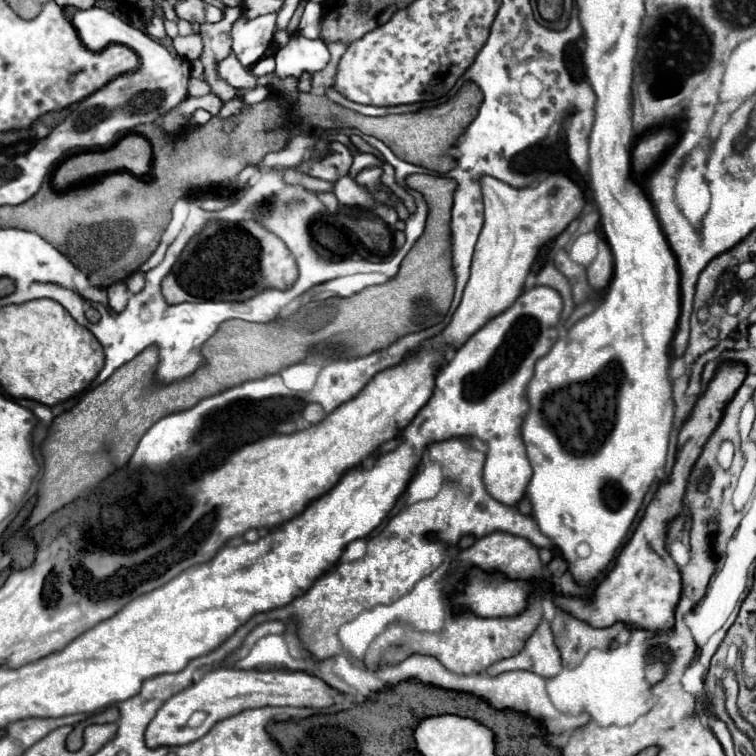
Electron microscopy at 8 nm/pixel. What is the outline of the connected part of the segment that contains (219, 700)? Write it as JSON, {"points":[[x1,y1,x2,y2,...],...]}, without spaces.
{"points":[[215,668,207,672,197,684,171,696,155,714,145,732,147,748,159,746,183,746,205,736,217,722,231,718,249,708,261,706,309,706,327,708,339,692,329,688,323,680,305,672,291,670,239,670,239,668]]}

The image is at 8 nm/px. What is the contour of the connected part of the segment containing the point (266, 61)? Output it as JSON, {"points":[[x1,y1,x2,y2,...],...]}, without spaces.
{"points":[[263,58,263,60,259,60,253,68,251,68,251,72,255,74,255,76,263,76,263,74,269,74,269,72,273,72,275,70,275,60,273,58]]}

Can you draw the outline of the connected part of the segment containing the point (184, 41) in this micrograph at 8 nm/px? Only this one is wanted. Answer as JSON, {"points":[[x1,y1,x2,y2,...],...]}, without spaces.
{"points":[[189,34,189,36,183,36,183,38,177,36,173,40,173,46,175,46,177,54,181,58,187,58,187,60,195,60,203,52,203,40,201,40,199,34]]}

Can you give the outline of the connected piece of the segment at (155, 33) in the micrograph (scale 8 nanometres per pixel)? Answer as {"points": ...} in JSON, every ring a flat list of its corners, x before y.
{"points":[[153,16,153,20,147,24,147,34,155,40,163,40,165,38,165,28,163,28,163,20,159,16]]}

